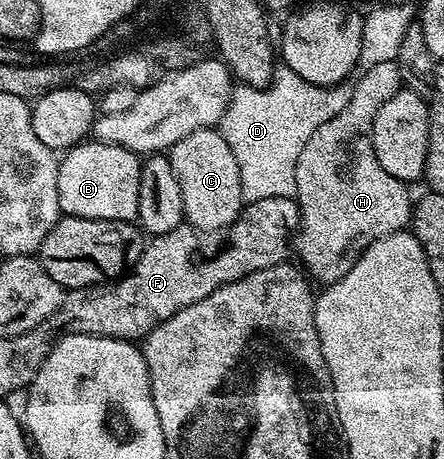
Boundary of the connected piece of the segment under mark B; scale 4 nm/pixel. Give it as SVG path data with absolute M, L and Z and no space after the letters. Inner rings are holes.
M83 141L77 147L69 148L61 156L58 165L58 200L61 214L75 215L81 219L117 219L119 221L137 216L142 164L143 160L135 152L115 143Z

